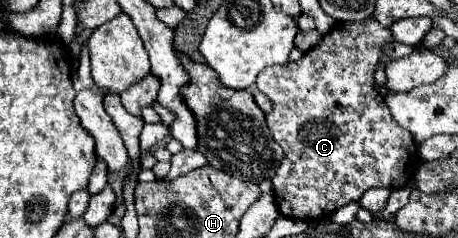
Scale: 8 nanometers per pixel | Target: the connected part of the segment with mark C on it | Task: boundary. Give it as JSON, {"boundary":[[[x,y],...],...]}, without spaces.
{"boundary":[[[367,17],[365,21],[341,21],[335,25],[335,29],[331,29],[331,33],[323,35],[323,39],[317,43],[317,47],[309,49],[301,59],[299,63],[287,63],[287,65],[275,65],[275,67],[267,67],[263,69],[263,73],[259,73],[257,77],[257,87],[261,93],[265,93],[271,103],[273,103],[273,111],[267,115],[267,127],[273,135],[273,139],[281,145],[285,157],[273,177],[273,195],[275,195],[275,203],[277,203],[277,209],[279,213],[283,213],[285,217],[293,217],[293,219],[303,219],[303,221],[315,221],[317,217],[329,217],[329,213],[337,211],[339,207],[347,205],[349,201],[357,201],[367,189],[371,187],[389,187],[389,189],[399,189],[399,187],[405,187],[407,181],[415,175],[415,171],[419,169],[421,165],[421,157],[419,157],[419,151],[417,151],[417,143],[413,141],[411,133],[407,133],[393,117],[391,117],[391,111],[387,109],[385,105],[385,99],[377,93],[375,89],[375,71],[377,71],[377,65],[381,63],[383,59],[383,49],[387,45],[395,43],[393,35],[391,35],[391,29],[385,29],[383,25],[379,25],[377,19],[373,17]]]}

